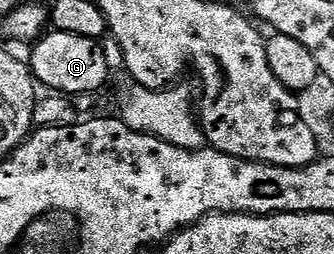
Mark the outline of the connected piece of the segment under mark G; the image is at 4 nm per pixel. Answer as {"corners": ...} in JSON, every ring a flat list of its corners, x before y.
{"corners":[[48,32,34,42,35,49,29,56,31,72,44,90,55,95,76,95,75,93,95,93,107,81,111,65,107,62,107,53,96,39,85,39,81,35]]}

